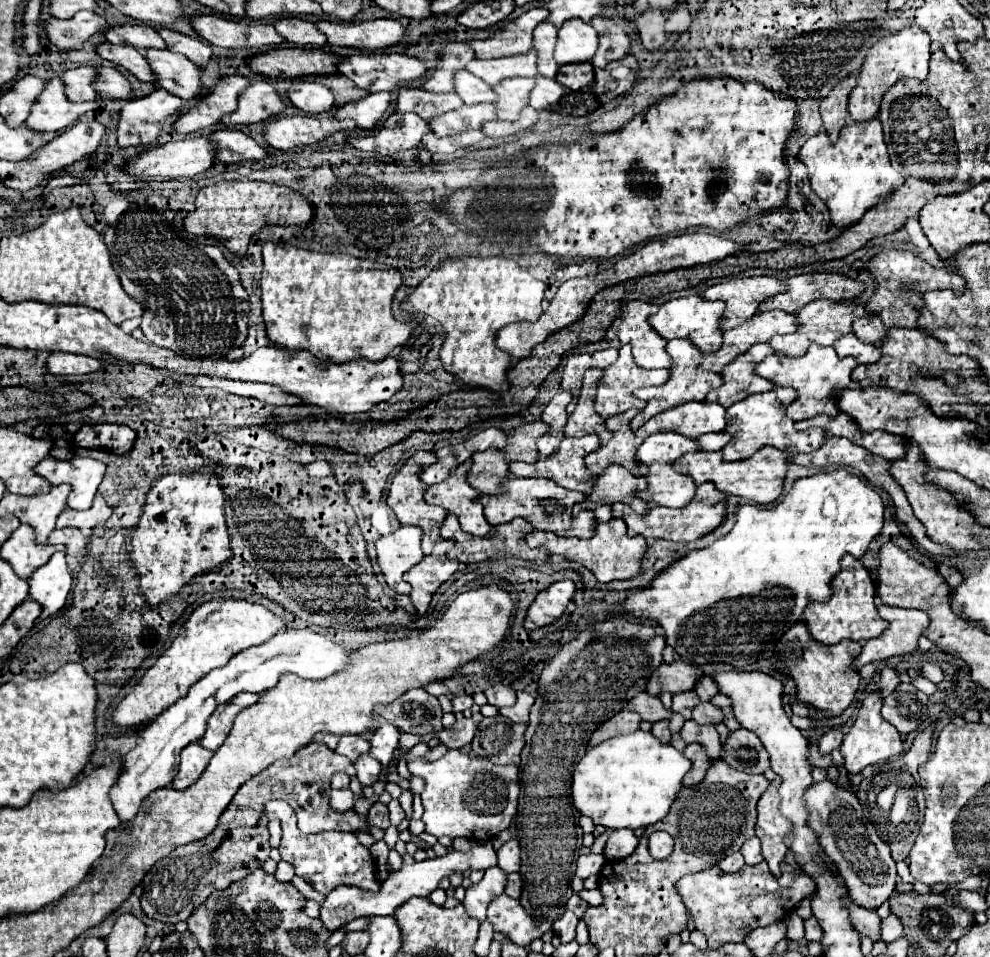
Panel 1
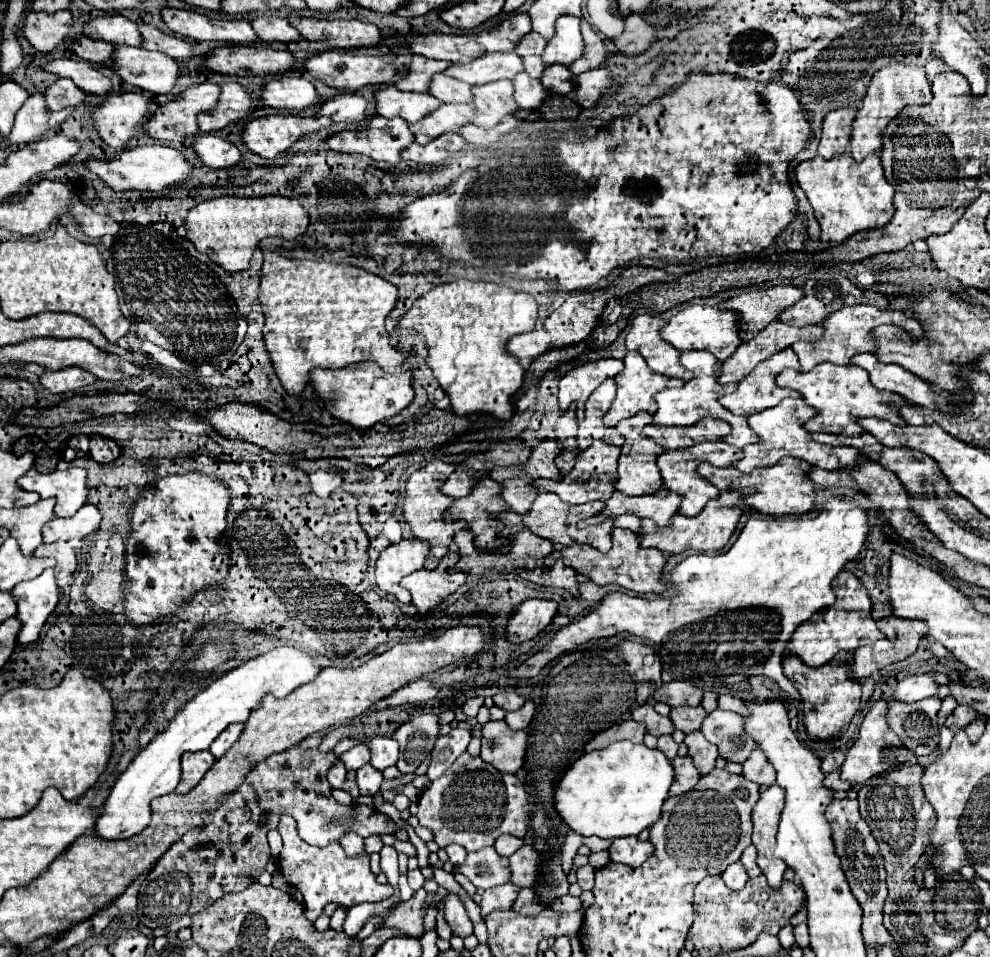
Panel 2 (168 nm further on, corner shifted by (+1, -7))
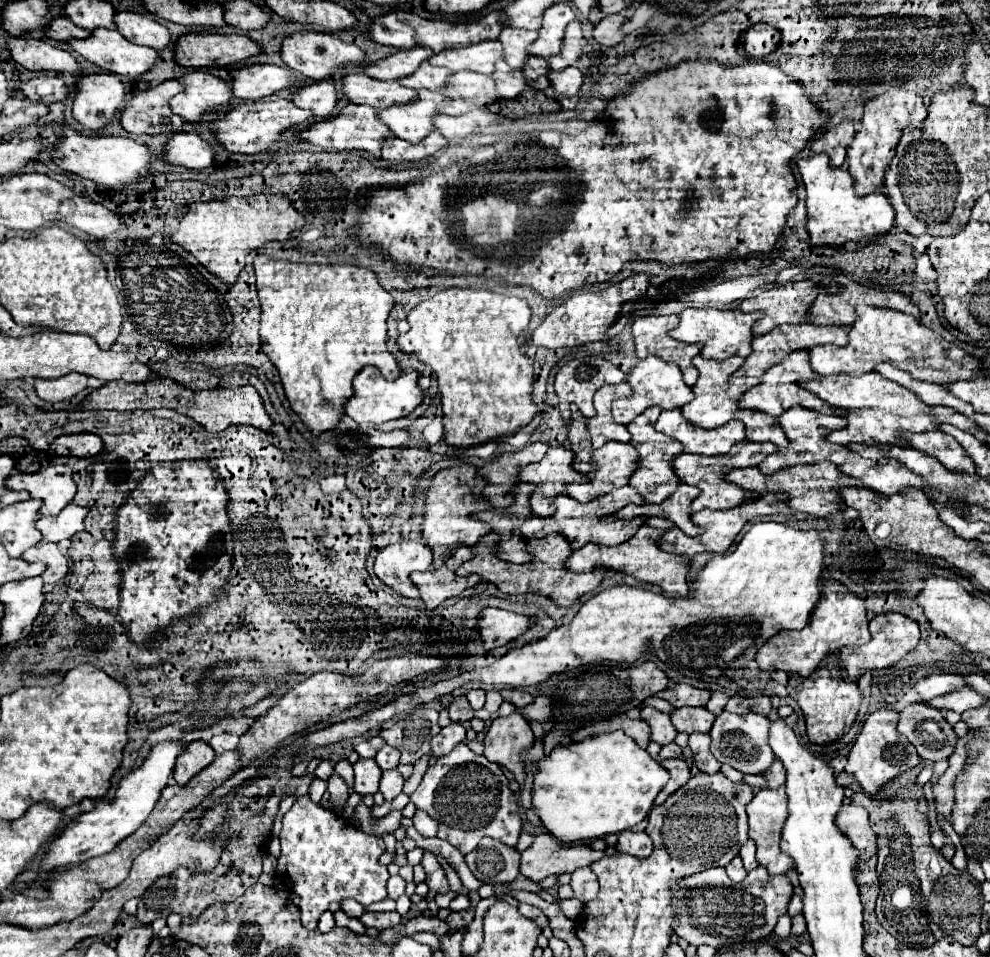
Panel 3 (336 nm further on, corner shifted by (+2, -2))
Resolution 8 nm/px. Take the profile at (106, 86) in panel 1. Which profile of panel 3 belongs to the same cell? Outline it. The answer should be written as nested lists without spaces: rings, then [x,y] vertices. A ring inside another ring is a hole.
[[[9,36],[7,48],[11,58],[27,70],[37,70],[37,72],[53,70],[59,74],[69,72],[73,76],[81,74],[75,58],[69,52],[55,48],[43,40],[33,40],[25,36]]]

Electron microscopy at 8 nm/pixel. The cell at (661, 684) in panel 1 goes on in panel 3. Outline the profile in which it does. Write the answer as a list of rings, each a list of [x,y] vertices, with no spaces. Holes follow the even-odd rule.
[[[675,684],[675,688],[667,688],[657,696],[665,698],[673,708],[683,708],[683,706],[705,706],[709,702],[711,692],[693,688],[689,684]]]

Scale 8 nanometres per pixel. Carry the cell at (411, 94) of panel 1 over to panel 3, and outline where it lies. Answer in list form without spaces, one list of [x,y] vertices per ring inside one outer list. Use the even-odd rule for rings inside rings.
[[[347,72],[341,76],[345,98],[353,104],[367,104],[373,108],[389,108],[393,104],[407,104],[415,100],[415,90],[399,82],[385,82],[369,78],[363,72]]]

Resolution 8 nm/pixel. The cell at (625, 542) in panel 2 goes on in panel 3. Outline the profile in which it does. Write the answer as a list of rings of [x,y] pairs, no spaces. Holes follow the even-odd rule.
[[[641,526],[639,532],[629,538],[627,542],[619,544],[619,546],[597,546],[597,544],[587,544],[581,550],[575,550],[573,556],[569,558],[569,570],[571,572],[589,572],[593,570],[597,564],[607,566],[609,570],[619,570],[623,574],[631,574],[641,582],[649,582],[659,586],[663,592],[667,594],[679,594],[679,596],[689,596],[689,582],[687,582],[687,570],[689,570],[689,558],[685,556],[677,556],[677,554],[669,554],[663,552],[659,548],[659,536],[663,536],[665,530],[657,530],[651,526]]]

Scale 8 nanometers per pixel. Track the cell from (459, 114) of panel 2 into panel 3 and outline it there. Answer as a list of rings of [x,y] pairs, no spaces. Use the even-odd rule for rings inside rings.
[[[419,90],[419,100],[413,104],[397,104],[385,110],[377,110],[377,118],[401,140],[421,142],[433,130],[433,114],[439,112],[439,106],[445,98],[439,92]]]

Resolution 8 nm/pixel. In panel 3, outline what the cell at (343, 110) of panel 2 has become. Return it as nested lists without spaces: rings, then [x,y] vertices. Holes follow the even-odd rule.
[[[315,82],[311,86],[301,86],[291,100],[297,108],[311,110],[313,116],[329,118],[337,106],[337,90],[331,82]]]

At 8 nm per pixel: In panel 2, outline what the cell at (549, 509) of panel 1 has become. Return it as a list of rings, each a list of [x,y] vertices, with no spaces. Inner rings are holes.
[[[540,491],[536,495],[536,501],[532,505],[532,509],[524,515],[520,513],[514,513],[514,511],[502,511],[502,513],[494,513],[494,517],[502,523],[502,529],[500,529],[500,535],[508,537],[512,533],[518,533],[522,529],[528,529],[544,539],[548,539],[556,549],[562,549],[562,547],[570,547],[574,543],[582,543],[582,533],[578,533],[578,527],[576,523],[580,519],[586,519],[590,515],[596,515],[600,511],[600,501],[596,503],[584,503],[584,505],[568,505],[564,503],[558,495],[554,493],[548,493],[548,491]]]

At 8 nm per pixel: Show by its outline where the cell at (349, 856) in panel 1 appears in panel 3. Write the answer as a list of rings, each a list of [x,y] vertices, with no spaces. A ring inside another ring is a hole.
[[[309,796],[295,800],[293,808],[283,816],[283,830],[279,834],[281,856],[277,876],[299,896],[301,924],[307,930],[315,930],[323,912],[331,902],[353,898],[363,906],[387,898],[385,884],[389,880],[387,866],[379,864],[379,856],[385,852],[381,836],[367,834],[333,810],[323,810],[313,804]]]

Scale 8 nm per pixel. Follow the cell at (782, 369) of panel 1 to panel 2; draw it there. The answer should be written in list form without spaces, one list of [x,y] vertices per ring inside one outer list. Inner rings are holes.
[[[820,363],[812,371],[796,371],[784,369],[776,375],[776,383],[780,387],[790,387],[802,395],[802,399],[816,409],[816,415],[804,423],[806,431],[822,431],[822,433],[842,433],[842,435],[858,435],[862,427],[858,425],[858,417],[876,417],[888,419],[896,425],[906,425],[904,419],[898,415],[896,409],[890,409],[888,403],[892,401],[896,407],[908,403],[898,393],[880,391],[868,381],[868,373],[856,365],[834,365],[834,363]]]

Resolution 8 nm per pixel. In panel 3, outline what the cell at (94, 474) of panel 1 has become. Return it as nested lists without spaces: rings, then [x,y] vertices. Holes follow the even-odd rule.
[[[51,464],[41,472],[33,474],[11,474],[5,482],[9,490],[27,490],[31,498],[43,500],[41,514],[55,516],[59,514],[75,496],[77,484],[73,482],[73,472],[69,466]]]

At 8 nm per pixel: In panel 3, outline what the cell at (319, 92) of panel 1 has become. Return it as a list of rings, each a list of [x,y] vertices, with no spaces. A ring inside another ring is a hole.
[[[251,64],[237,68],[233,70],[231,80],[233,96],[243,100],[259,100],[293,86],[297,86],[297,80],[291,76],[291,70],[273,64]]]

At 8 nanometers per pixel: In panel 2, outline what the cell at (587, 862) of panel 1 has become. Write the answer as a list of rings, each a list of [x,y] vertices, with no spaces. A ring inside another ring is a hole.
[[[584,865],[576,871],[576,877],[578,877],[578,885],[588,891],[594,887],[594,867],[592,865]]]

